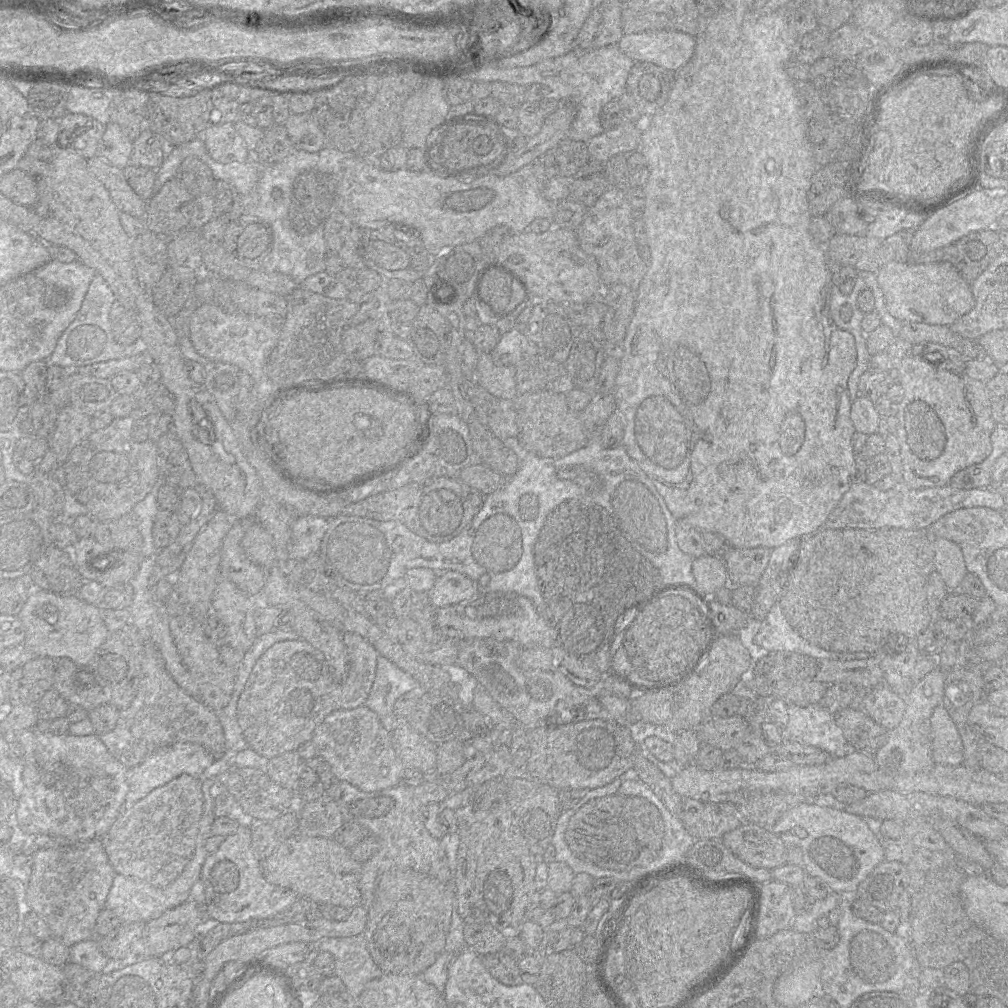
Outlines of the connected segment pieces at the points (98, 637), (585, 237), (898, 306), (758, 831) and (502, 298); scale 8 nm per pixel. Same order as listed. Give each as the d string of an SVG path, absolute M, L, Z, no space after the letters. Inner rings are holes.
M35 589L17 616L25 628L23 644L36 657L66 657L77 665L86 665L110 635L102 617L102 608L82 601L76 594Z
M609 187L588 209L576 230L581 249L598 263L603 288L621 283L636 291L647 271L647 263L641 258L636 244L632 212L626 191Z
M889 261L876 272L889 313L901 322L950 326L974 304L971 285L950 262L908 263Z
M742 823L721 839L736 857L752 867L773 870L787 863L788 846L771 828Z
M498 269L488 271L480 283L480 300L501 317L512 296L512 279Z

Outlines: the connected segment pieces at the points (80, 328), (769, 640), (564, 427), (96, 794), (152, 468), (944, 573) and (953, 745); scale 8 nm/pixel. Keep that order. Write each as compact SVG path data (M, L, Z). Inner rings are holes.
M96 274L90 283L79 312L62 333L54 352L47 360L49 365L57 365L66 369L77 369L78 367L95 363L146 354L141 338L128 346L121 345L115 341L112 332L112 321L109 317L115 300L115 295L105 279L101 275Z
M778 602L771 607L766 617L760 622L760 629L754 637L754 642L760 648L770 652L792 651L815 660L864 660L875 655L868 652L835 652L811 644L788 623Z
M543 389L518 395L513 400L519 433L517 438L527 451L541 458L562 458L589 443L580 414L571 410L565 394Z
M26 729L16 733L24 747L23 791L17 799L14 823L27 834L63 837L69 841L101 839L122 812L129 790L128 768L117 760L97 735L56 735Z
M130 416L124 418L114 418L114 420L106 428L93 431L86 439L84 439L81 443L74 447L70 452L67 460L63 464L61 464L54 473L47 473L54 474L54 477L64 487L64 489L69 490L72 495L77 499L77 501L86 506L89 513L94 515L100 522L117 520L118 518L132 512L135 505L147 496L147 494L152 490L154 484L160 477L157 463L156 442L150 440L145 442L134 441L131 437L131 430L133 424L134 420Z
M932 537L934 570L942 577L949 591L957 591L968 573L961 548L953 541Z
M943 705L935 707L930 723L934 763L945 766L962 765L963 743L956 725Z

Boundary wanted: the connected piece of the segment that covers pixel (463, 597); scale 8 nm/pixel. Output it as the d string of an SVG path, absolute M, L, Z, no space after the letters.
M456 571L439 572L433 587L427 592L430 602L440 608L473 599L479 593L478 583Z

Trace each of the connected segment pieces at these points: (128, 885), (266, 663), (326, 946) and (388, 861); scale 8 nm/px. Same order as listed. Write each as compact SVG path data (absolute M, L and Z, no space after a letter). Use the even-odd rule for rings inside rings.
M204 792L203 813L199 831L196 836L194 853L181 874L169 885L157 887L136 877L124 876L122 874L115 875L105 902L105 907L113 911L120 918L122 923L148 922L160 917L167 910L189 899L190 890L194 883L200 879L202 866L208 855L205 844L207 839L211 836L211 827L216 818L213 808L214 799L211 797L210 792Z
M344 632L343 640L349 657L348 676L343 683L334 681L323 653L304 639L275 643L258 659L238 702L238 723L249 748L269 760L297 751L300 745L311 741L316 727L331 712L364 705L375 678L379 654L370 642L357 633Z
M364 934L342 938L322 938L312 945L313 950L330 952L334 957L334 974L345 984L345 997L355 1001L365 985L384 973L374 962Z
M340 781L334 800L345 822L355 822L365 827L369 835L380 840L380 848L375 855L362 865L359 888L361 904L369 909L380 877L391 868L410 868L430 875L441 882L450 882L452 873L440 840L433 837L421 819L421 806L414 796L413 788L400 783L397 786L376 792L364 792L354 785Z

